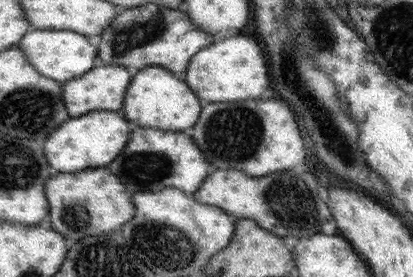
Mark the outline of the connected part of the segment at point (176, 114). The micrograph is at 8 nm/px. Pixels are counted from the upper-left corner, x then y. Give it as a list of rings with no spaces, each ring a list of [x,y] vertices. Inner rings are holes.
[[[151,66],[134,72],[132,83],[124,95],[122,114],[134,126],[160,129],[161,131],[183,131],[195,125],[199,119],[200,99],[191,87],[179,76],[163,67]]]

